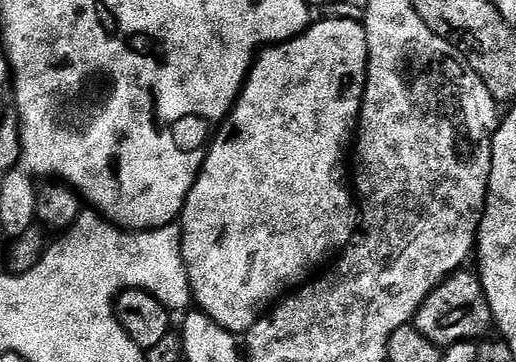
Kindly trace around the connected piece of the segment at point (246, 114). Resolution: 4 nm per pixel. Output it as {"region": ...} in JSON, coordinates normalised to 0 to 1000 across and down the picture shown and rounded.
{"region":[[[692,52],[692,55],[622,55],[622,58],[618,58],[618,61],[616,61],[616,66],[614,66],[614,58],[612,58],[612,61],[607,61],[607,64],[601,64],[601,69],[599,69],[599,75],[597,75],[597,77],[593,77],[593,80],[591,80],[591,86],[589,86],[589,88],[585,88],[585,91],[583,91],[583,97],[579,97],[579,99],[572,99],[572,102],[568,102],[568,108],[566,108],[566,110],[554,110],[554,113],[550,113],[550,116],[547,116],[547,119],[543,119],[543,122],[533,122],[533,124],[527,124],[527,127],[521,127],[521,130],[516,130],[516,133],[514,133],[514,135],[512,135],[512,141],[508,141],[508,144],[506,144],[506,146],[504,146],[504,152],[500,152],[500,155],[498,155],[498,157],[496,157],[496,163],[492,163],[492,169],[490,169],[490,185],[488,185],[488,188],[484,188],[484,191],[483,191],[483,218],[481,218],[481,221],[477,221],[477,227],[475,227],[475,240],[473,240],[473,243],[469,243],[469,249],[467,249],[467,262],[465,262],[465,265],[461,265],[461,271],[459,271],[459,282],[457,282],[457,287],[453,287],[453,290],[452,290],[452,298],[450,298],[450,304],[446,304],[446,309],[444,309],[444,315],[442,315],[442,320],[438,320],[438,323],[436,323],[436,329],[434,329],[434,334],[432,334],[432,340],[430,340],[430,343],[428,343],[428,345],[426,345],[426,351],[422,351],[422,354],[421,354],[421,356],[419,356],[419,365],[417,365],[417,373],[415,373],[415,376],[413,376],[413,378],[411,378],[411,387],[409,387],[409,395],[407,395],[407,398],[405,398],[405,401],[403,401],[403,409],[401,409],[401,417],[399,417],[399,420],[397,420],[397,423],[395,423],[395,431],[393,431],[393,439],[391,439],[391,442],[390,442],[390,445],[388,445],[388,453],[386,453],[386,472],[384,472],[384,478],[382,478],[382,494],[380,494],[380,497],[376,497],[376,503],[374,503],[374,511],[372,511],[372,514],[370,514],[370,525],[368,525],[368,528],[366,528],[366,544],[364,544],[364,547],[362,547],[362,550],[360,550],[360,552],[359,552],[359,566],[355,566],[355,569],[353,569],[353,575],[351,575],[351,577],[349,577],[349,580],[347,580],[347,627],[349,627],[349,633],[351,633],[351,657],[353,657],[353,702],[355,702],[355,713],[357,713],[357,715],[359,715],[359,729],[360,729],[360,751],[362,751],[362,757],[364,757],[364,760],[366,760],[366,773],[368,773],[368,801],[370,801],[370,807],[372,807],[372,826],[374,826],[374,829],[376,829],[376,831],[378,831],[378,840],[380,840],[380,848],[382,848],[382,851],[384,851],[384,854],[390,854],[390,856],[393,856],[393,859],[395,859],[395,865],[397,865],[397,870],[401,870],[401,873],[407,873],[407,876],[409,876],[409,878],[411,878],[411,884],[413,884],[413,887],[417,887],[417,892],[419,892],[419,895],[422,895],[422,898],[424,898],[424,901],[432,901],[432,903],[434,903],[434,906],[436,906],[436,909],[440,909],[440,912],[442,912],[442,917],[450,917],[450,920],[453,920],[453,923],[473,923],[473,920],[477,920],[477,917],[481,917],[481,914],[483,914],[483,906],[484,906],[484,903],[486,903],[486,901],[494,901],[494,890],[496,890],[496,887],[498,887],[498,884],[504,884],[504,881],[506,881],[506,876],[508,876],[508,873],[512,873],[512,870],[514,870],[514,865],[516,865],[516,859],[517,859],[517,854],[519,854],[519,851],[521,851],[521,848],[523,848],[523,845],[529,845],[529,843],[535,843],[535,840],[537,840],[537,837],[539,837],[539,831],[543,831],[543,829],[545,829],[545,826],[547,826],[547,820],[550,820],[550,818],[552,818],[552,815],[554,815],[554,812],[560,812],[560,809],[566,809],[566,807],[568,807],[568,804],[570,804],[570,798],[574,798],[574,796],[576,796],[576,793],[578,793],[578,787],[581,787],[581,785],[583,785],[583,782],[585,782],[585,779],[591,779],[591,776],[597,776],[597,773],[599,773],[599,771],[601,771],[601,762],[599,762],[599,751],[607,751],[607,749],[609,749],[609,751],[607,751],[607,754],[612,754],[612,751],[614,751],[614,749],[616,749],[616,743],[614,743],[614,746],[612,746],[612,740],[614,740],[614,738],[618,738],[618,735],[620,735],[620,729],[622,729],[622,727],[626,727],[626,724],[628,724],[628,718],[630,718],[630,715],[634,715],[634,713],[636,713],[636,707],[645,707],[645,704],[647,704],[647,707],[645,707],[645,710],[651,710],[651,707],[653,707],[653,704],[655,704],[655,699],[659,699],[659,696],[661,696],[661,693],[663,693],[663,691],[667,691],[667,688],[671,688],[671,685],[674,685],[674,680],[676,680],[676,671],[678,671],[678,669],[680,669],[680,666],[684,666],[684,657],[686,657],[686,652],[690,652],[690,646],[692,646],[692,635],[694,635],[694,627],[696,627],[696,564],[694,564],[694,555],[692,555],[692,552],[690,552],[690,550],[688,550],[688,541],[686,541],[686,533],[684,533],[684,530],[682,530],[682,528],[680,528],[680,497],[678,497],[678,489],[676,489],[676,486],[674,486],[674,483],[672,483],[672,464],[671,464],[671,475],[669,475],[669,428],[672,428],[672,425],[674,425],[674,420],[676,420],[676,428],[678,428],[678,420],[680,420],[680,401],[682,401],[682,398],[684,398],[684,395],[686,395],[686,387],[688,387],[688,367],[690,367],[690,362],[692,362],[692,334],[694,334],[694,323],[698,323],[698,318],[700,318],[700,273],[702,273],[702,271],[703,271],[703,260],[705,260],[705,257],[707,257],[707,210],[709,210],[709,204],[711,204],[711,202],[715,202],[715,141],[713,141],[713,138],[711,138],[711,94],[709,94],[709,91],[707,91],[707,69],[705,69],[705,64],[702,64],[702,58],[700,58],[700,55],[698,55],[698,52]]]}

